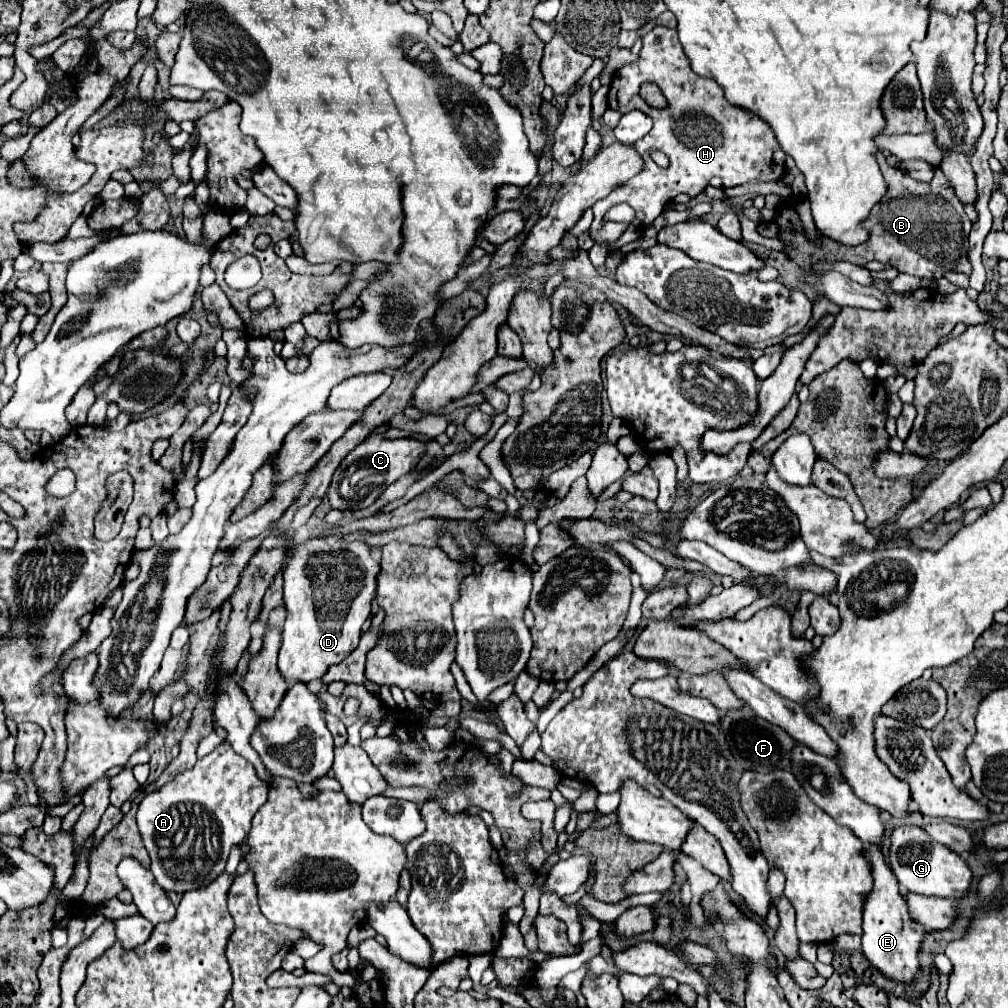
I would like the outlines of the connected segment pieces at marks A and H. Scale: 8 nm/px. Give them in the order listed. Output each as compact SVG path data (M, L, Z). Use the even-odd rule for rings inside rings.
M225 742L191 770L147 794L139 804L137 824L159 886L167 892L189 892L215 880L225 870L231 846L247 838L251 818L265 804L267 792L269 786L257 778L253 766Z
M655 26L649 34L645 34L639 58L615 72L607 100L611 108L622 115L631 110L645 112L653 120L653 128L643 140L633 144L643 158L643 170L631 180L619 184L609 196L595 202L595 218L591 224L591 236L595 242L615 242L629 226L625 222L605 220L607 210L615 204L629 204L635 210L631 224L635 228L647 228L663 212L663 206L667 206L677 194L685 192L689 198L697 198L713 176L721 178L723 188L733 188L755 180L775 182L785 174L785 152L777 146L773 132L755 114L725 102L717 82L701 78L689 70L689 60L681 50L677 30ZM645 82L657 84L663 92L667 100L663 110L651 108L647 102L643 102L639 88ZM651 148L659 148L669 156L669 168L659 168L651 160Z

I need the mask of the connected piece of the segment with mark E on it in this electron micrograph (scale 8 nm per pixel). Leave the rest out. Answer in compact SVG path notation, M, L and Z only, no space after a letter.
M871 846L865 850L865 858L871 858L871 868L873 868L873 892L865 900L865 910L863 910L863 938L861 938L861 952L863 956L871 962L873 968L877 968L885 978L899 982L899 984L911 984L917 980L917 974L921 970L919 966L919 952L921 952L921 942L923 942L923 926L915 924L909 916L907 904L899 892L899 882L891 868L885 864L883 854L879 848Z

